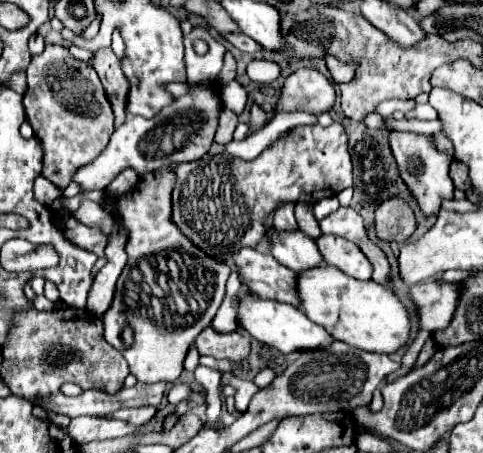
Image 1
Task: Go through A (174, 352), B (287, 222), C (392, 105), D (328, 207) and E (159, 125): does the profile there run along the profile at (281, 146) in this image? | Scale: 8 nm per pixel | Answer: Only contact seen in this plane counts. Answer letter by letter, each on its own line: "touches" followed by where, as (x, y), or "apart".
A: touches (217, 260)
B: touches (283, 204)
C: apart
D: touches (324, 197)
E: touches (193, 160)

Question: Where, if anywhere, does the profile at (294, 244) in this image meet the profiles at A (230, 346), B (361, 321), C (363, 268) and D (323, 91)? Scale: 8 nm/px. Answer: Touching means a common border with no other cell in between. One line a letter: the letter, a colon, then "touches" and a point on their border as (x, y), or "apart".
A: apart
B: touches (311, 268)
C: touches (320, 251)
D: apart

